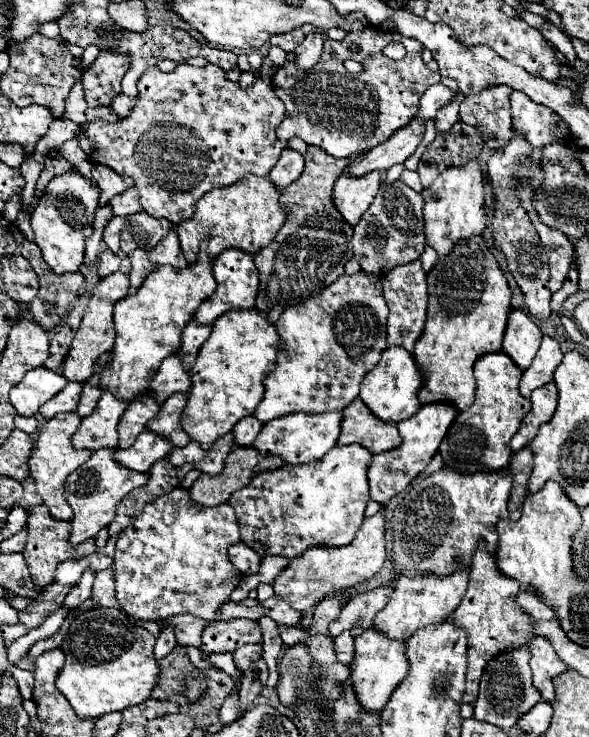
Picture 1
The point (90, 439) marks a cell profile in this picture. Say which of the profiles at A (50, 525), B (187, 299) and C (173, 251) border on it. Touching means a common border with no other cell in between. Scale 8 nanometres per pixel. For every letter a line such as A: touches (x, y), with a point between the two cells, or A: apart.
A: apart
B: touches (115, 395)
C: apart

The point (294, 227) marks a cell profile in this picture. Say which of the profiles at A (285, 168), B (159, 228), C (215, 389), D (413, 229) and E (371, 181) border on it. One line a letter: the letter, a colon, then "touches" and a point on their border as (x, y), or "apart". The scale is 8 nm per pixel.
A: touches (299, 175)
B: apart
C: touches (265, 312)
D: touches (350, 241)
E: touches (335, 204)

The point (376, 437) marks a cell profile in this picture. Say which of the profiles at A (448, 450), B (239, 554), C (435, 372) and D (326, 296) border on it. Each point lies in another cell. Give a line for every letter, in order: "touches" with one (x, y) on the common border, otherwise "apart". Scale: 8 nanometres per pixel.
A: apart
B: apart
C: apart
D: touches (351, 402)

